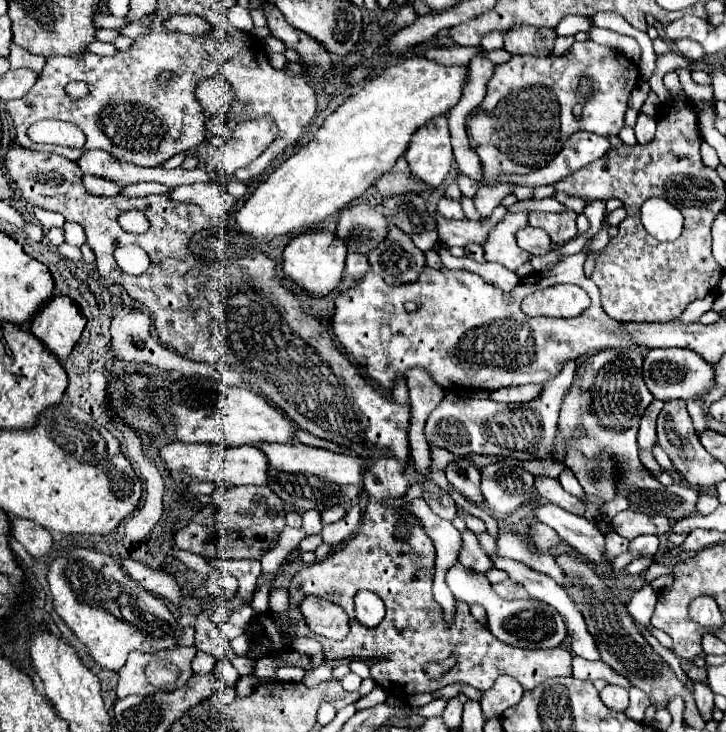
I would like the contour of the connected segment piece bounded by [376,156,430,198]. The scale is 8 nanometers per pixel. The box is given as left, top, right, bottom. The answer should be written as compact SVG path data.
M404 156L400 158L400 164L394 164L394 168L390 172L386 172L378 182L378 192L386 198L390 196L400 196L400 194L408 194L408 192L414 192L414 194L422 194L426 190L430 190L428 184L422 184L422 180L414 180L412 172L410 172L410 166L408 162L404 160Z

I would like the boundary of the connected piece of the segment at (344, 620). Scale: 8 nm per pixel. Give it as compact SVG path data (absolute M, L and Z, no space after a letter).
M304 598L298 608L310 632L330 640L344 640L348 636L350 618L338 604L322 598Z

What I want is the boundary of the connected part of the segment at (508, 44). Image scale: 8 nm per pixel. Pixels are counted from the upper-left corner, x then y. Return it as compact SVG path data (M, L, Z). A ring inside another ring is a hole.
M520 26L504 34L504 50L510 54L530 54L530 56L550 56L554 48L556 32L550 28L530 28Z

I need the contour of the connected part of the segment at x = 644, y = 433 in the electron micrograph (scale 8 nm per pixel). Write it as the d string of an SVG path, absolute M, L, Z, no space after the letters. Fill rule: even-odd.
M654 400L642 420L640 420L640 430L638 430L638 444L642 450L652 450L652 446L656 444L656 418L662 410L662 400Z

